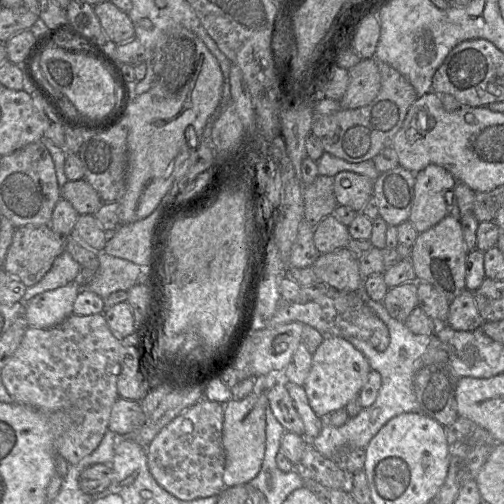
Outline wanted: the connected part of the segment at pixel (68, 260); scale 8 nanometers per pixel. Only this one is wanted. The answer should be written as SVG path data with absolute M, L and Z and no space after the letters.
M64 250L53 262L50 270L34 286L27 287L21 303L27 303L36 295L57 289L77 280L81 266Z

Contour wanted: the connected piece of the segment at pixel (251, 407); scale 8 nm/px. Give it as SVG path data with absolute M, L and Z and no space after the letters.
M269 373L254 378L252 391L243 399L230 399L224 404L222 444L225 452L223 481L225 487L246 484L259 473L266 450L266 406L268 393L281 379Z

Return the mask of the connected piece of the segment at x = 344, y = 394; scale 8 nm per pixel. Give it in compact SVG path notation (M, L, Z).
M325 336L312 355L312 367L304 383L308 401L314 412L325 419L334 411L345 408L357 397L371 371L366 357L342 337Z

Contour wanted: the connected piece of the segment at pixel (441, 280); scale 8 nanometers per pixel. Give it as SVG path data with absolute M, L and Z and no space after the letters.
M448 214L435 226L417 234L409 259L416 280L430 283L451 302L466 289L465 274L468 253L460 221Z

